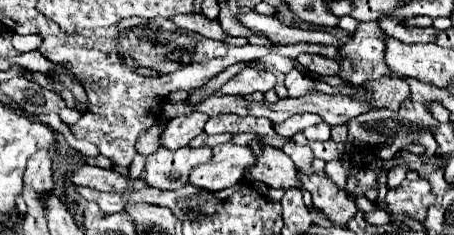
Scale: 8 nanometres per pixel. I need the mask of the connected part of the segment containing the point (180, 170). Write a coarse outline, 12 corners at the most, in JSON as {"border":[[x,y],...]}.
{"border":[[160,147],[146,157],[148,183],[162,191],[186,185],[210,147]]}

